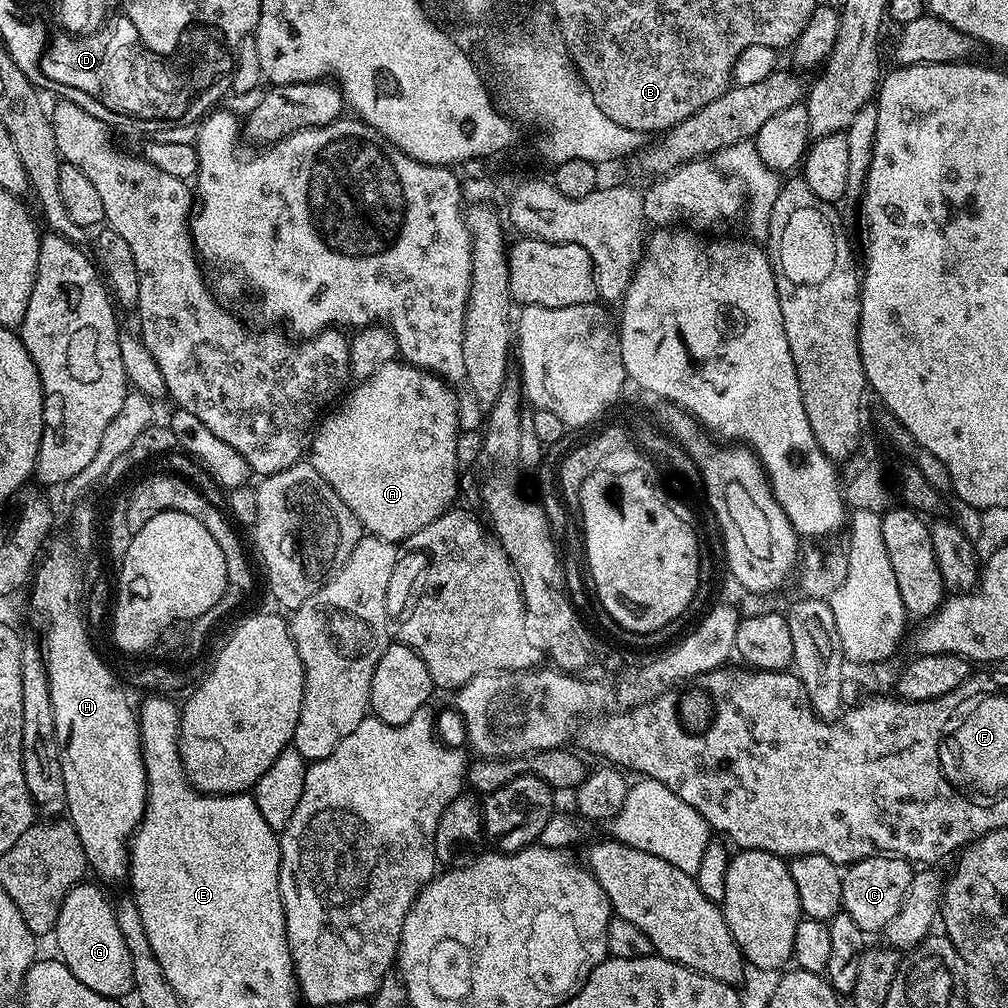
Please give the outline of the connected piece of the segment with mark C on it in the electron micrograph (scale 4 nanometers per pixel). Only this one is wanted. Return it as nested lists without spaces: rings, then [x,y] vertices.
[[[895,854],[867,856],[865,860],[857,860],[855,864],[847,865],[842,876],[843,911],[848,912],[854,922],[858,922],[865,934],[883,933],[890,918],[898,914],[913,875],[913,865],[904,857]]]

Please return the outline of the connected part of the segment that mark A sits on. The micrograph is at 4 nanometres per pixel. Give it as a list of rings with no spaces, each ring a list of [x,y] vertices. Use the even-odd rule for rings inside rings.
[[[399,359],[384,364],[370,379],[355,386],[341,408],[333,407],[319,421],[310,441],[310,463],[330,482],[338,498],[350,506],[365,533],[393,542],[411,541],[418,530],[453,507],[458,471],[456,437],[462,429],[456,396],[440,377]]]

